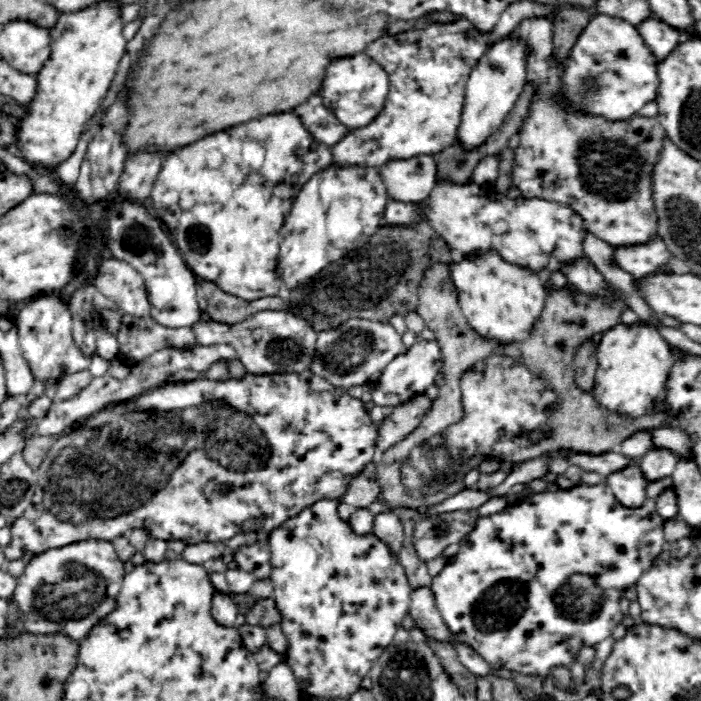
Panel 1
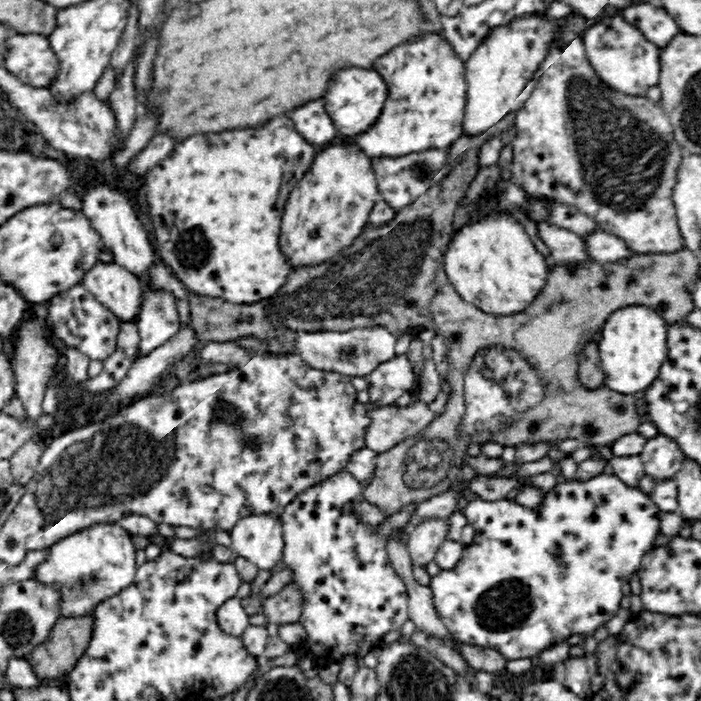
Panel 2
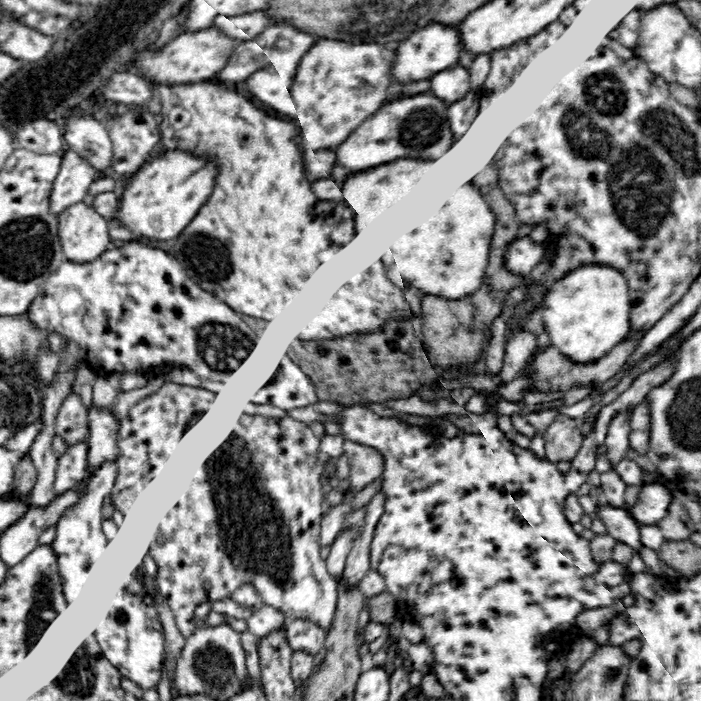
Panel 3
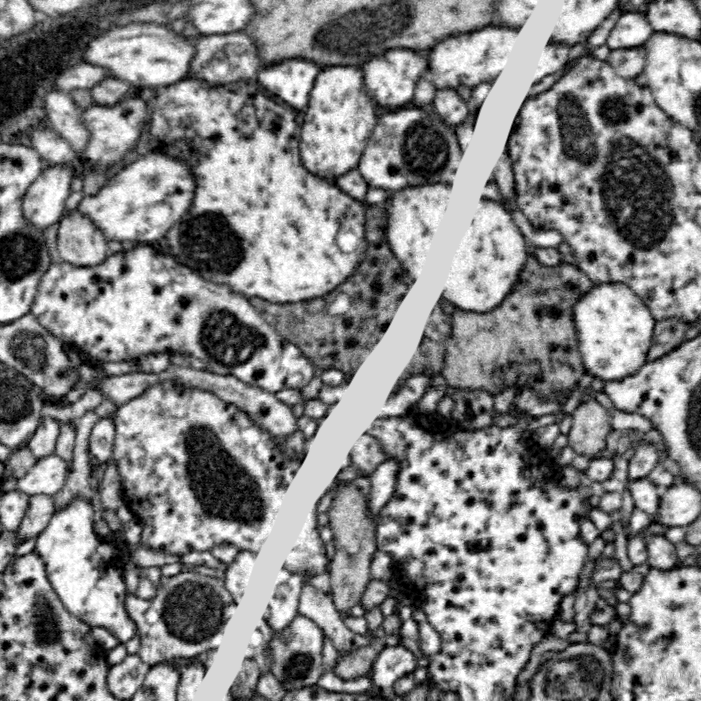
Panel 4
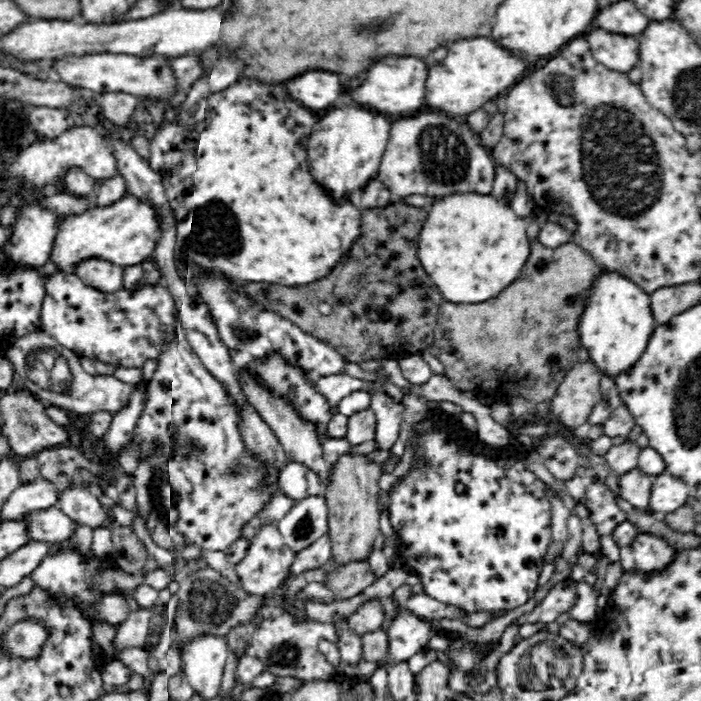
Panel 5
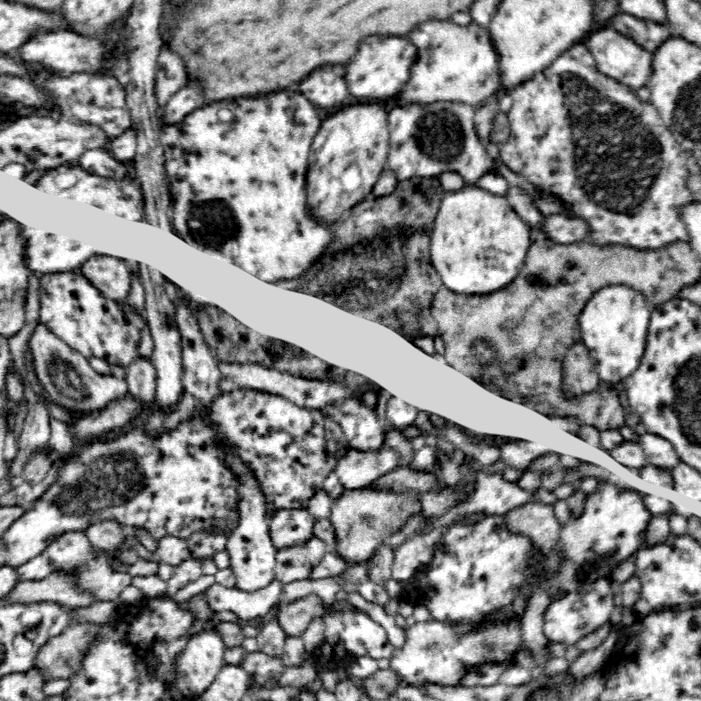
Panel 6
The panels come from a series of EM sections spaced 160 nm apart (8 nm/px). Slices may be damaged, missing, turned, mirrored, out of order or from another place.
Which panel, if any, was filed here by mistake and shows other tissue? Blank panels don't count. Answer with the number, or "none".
none

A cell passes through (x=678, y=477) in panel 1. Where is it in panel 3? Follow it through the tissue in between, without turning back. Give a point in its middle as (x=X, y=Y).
(x=654, y=503)

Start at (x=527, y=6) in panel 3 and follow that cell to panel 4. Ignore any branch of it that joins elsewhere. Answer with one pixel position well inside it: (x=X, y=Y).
(x=468, y=60)

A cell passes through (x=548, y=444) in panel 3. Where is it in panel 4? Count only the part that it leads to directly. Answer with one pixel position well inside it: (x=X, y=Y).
(x=592, y=423)

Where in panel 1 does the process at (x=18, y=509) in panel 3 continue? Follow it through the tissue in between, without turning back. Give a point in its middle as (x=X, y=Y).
(x=67, y=591)

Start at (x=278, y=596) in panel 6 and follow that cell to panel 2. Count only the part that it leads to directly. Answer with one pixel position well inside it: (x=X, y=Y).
(x=157, y=647)

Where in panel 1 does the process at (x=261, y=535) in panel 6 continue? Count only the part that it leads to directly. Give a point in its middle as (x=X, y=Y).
(x=255, y=558)

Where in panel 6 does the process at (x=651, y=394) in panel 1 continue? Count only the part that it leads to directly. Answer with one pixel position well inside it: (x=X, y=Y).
(x=614, y=325)

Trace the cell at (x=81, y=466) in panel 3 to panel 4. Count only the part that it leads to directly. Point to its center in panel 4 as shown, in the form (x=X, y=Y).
(x=48, y=476)

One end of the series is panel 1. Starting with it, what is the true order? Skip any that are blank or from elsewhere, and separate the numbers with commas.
1, 2, 6, 5, 4, 3

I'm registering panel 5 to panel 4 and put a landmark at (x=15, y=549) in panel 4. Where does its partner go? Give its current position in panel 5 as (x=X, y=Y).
(x=24, y=562)

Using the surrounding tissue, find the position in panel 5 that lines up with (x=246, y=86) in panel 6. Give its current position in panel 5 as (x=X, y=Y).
(x=244, y=88)

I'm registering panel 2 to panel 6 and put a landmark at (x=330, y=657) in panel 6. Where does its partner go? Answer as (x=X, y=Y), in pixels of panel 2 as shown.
(x=344, y=633)

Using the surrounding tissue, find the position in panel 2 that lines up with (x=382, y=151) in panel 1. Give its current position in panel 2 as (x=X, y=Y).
(x=374, y=159)

